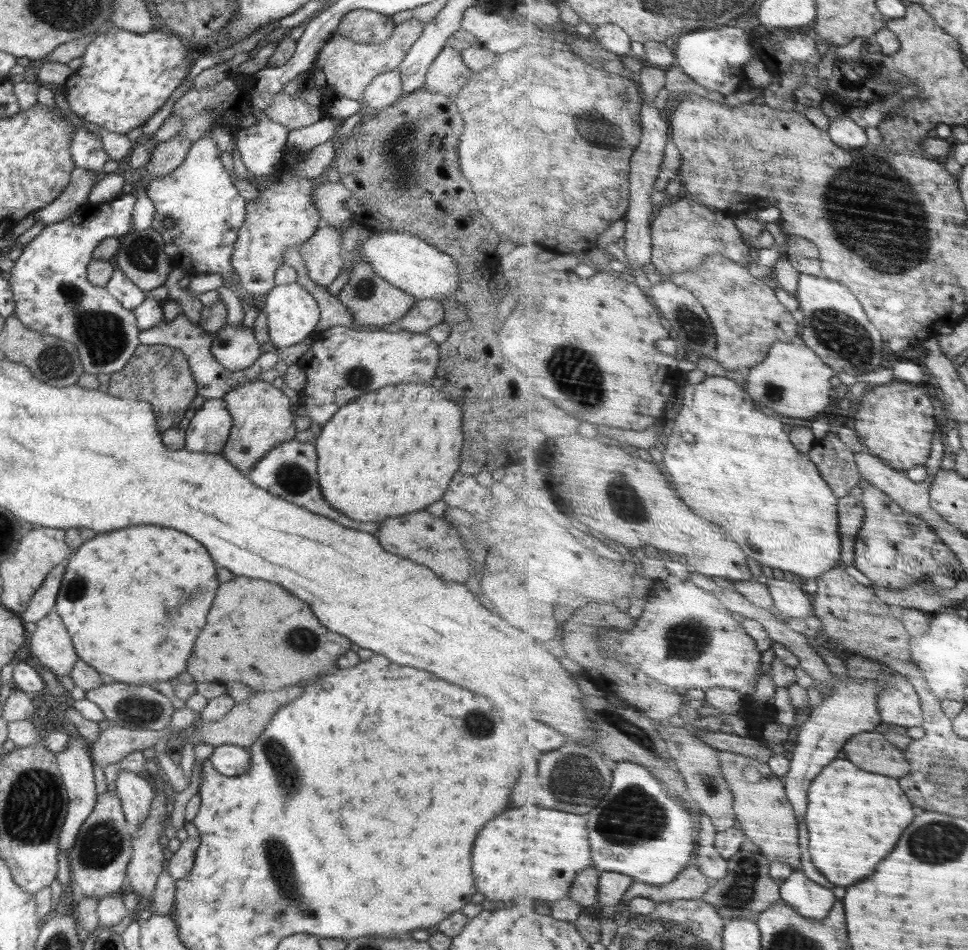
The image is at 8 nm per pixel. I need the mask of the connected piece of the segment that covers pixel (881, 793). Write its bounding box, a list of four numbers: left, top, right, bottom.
[808,759,914,886]

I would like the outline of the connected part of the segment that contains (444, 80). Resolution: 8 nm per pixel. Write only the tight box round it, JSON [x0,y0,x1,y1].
[423,42,471,98]

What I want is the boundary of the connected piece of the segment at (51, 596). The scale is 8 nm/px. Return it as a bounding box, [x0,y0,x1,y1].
[18,562,66,623]

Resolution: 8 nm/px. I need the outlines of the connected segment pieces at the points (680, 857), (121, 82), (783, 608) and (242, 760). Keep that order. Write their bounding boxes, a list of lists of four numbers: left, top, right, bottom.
[[587,762,697,885],[64,26,194,134],[768,579,815,618],[208,745,249,776]]

